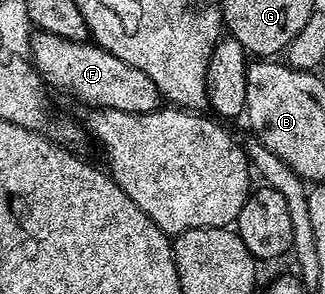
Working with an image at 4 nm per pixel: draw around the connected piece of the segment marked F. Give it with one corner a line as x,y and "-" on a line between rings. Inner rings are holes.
37,31
32,34
29,52
31,64
41,74
41,80
46,86
54,85
78,97
83,104
93,105
94,110
149,113
162,104
162,95
148,75
143,75
139,67
131,67
131,63
123,63
123,59
115,59
115,55
100,49
96,43
59,39
59,35

